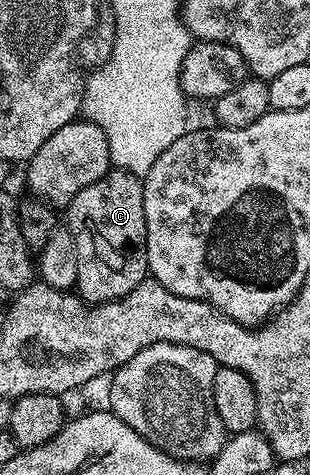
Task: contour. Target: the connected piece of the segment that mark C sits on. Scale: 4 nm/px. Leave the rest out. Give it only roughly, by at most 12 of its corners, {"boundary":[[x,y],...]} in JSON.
{"boundary":[[112,168],[65,208],[84,302],[148,277],[140,175]]}

